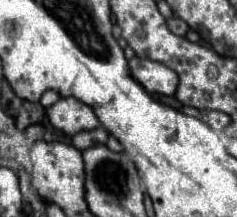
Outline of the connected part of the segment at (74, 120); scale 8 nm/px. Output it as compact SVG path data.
M59 98L57 104L47 108L47 116L55 128L69 136L99 126L99 120L93 110L77 98Z

